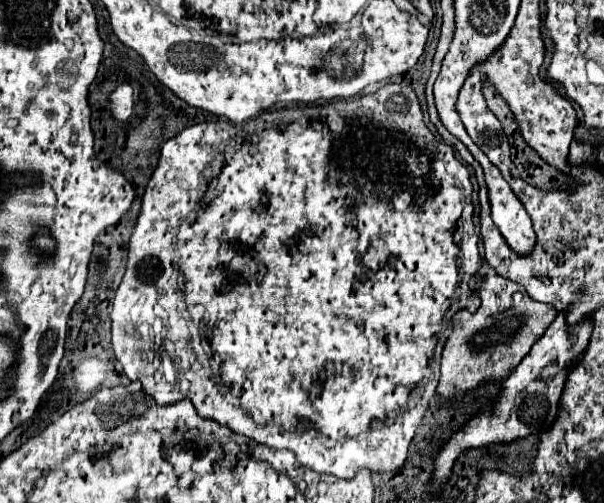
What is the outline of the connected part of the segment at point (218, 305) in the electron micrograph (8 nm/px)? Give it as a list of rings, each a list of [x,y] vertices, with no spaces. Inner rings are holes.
[[[386,84],[374,94],[360,98],[268,110],[266,114],[250,118],[238,126],[226,120],[188,126],[162,146],[160,162],[142,196],[142,210],[128,242],[128,270],[116,290],[112,308],[112,346],[116,358],[122,364],[124,374],[130,380],[142,382],[144,390],[160,406],[190,398],[200,416],[216,420],[218,424],[228,426],[236,434],[248,436],[258,444],[290,450],[296,454],[300,464],[312,468],[314,472],[332,474],[336,478],[354,478],[354,474],[362,468],[372,472],[398,472],[400,466],[404,466],[416,428],[428,410],[428,400],[436,392],[442,348],[452,332],[450,310],[454,316],[458,310],[474,312],[478,308],[478,294],[476,288],[470,288],[470,278],[478,274],[482,260],[478,254],[478,236],[474,234],[474,224],[470,222],[472,214],[472,182],[466,166],[454,158],[448,144],[438,140],[428,130],[414,90],[404,84]],[[462,240],[468,244],[468,258],[464,258]],[[164,292],[166,296],[182,296],[190,318],[194,324],[200,324],[202,332],[206,332],[204,342],[210,346],[210,350],[206,350],[210,378],[216,378],[210,388],[190,388],[190,382],[186,386],[180,382],[166,382],[160,360],[152,360],[152,344],[142,342],[138,334],[138,326],[154,322],[154,300],[162,298]]]

